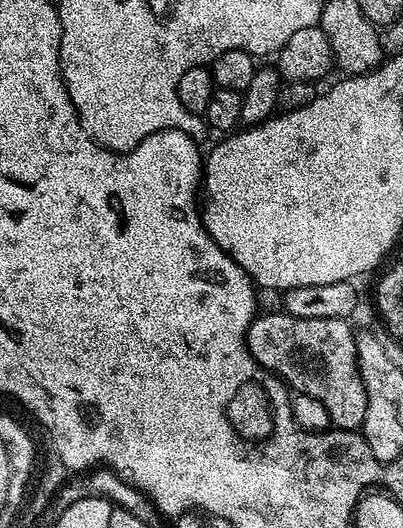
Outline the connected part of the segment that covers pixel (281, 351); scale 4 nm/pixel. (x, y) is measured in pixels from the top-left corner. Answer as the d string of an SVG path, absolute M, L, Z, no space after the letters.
M283 313L281 315L266 315L261 314L259 317L253 319L252 323L248 327L248 352L256 358L265 369L272 372L274 375L280 376L284 380L285 384L293 392L296 391L300 395L305 395L308 399L313 399L314 402L320 403L322 410L328 414L328 419L333 428L341 431L355 431L359 432L364 426L364 418L366 417L366 389L362 385L362 377L358 373L358 365L356 364L356 335L354 330L352 331L353 324L347 319L307 319L306 317L294 317L293 315Z

